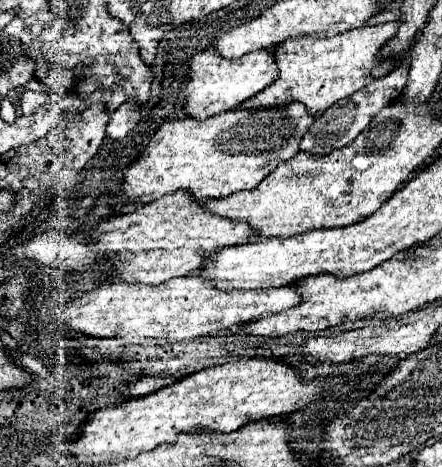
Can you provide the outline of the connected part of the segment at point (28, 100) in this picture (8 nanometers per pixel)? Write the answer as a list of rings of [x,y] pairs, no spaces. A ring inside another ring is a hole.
[[[28,90],[28,92],[22,94],[22,112],[24,114],[32,114],[36,108],[44,106],[44,102],[46,102],[46,96],[42,92]]]

